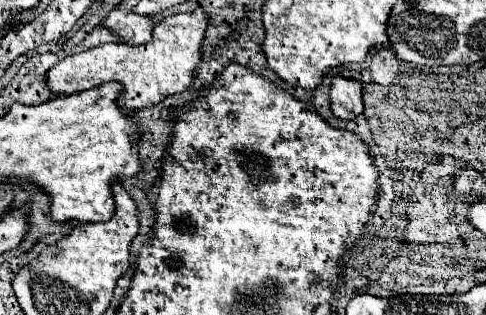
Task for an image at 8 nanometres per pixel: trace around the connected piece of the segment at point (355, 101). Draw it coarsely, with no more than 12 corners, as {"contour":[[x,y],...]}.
{"contour":[[334,78],[332,112],[356,120],[364,112],[362,82]]}

